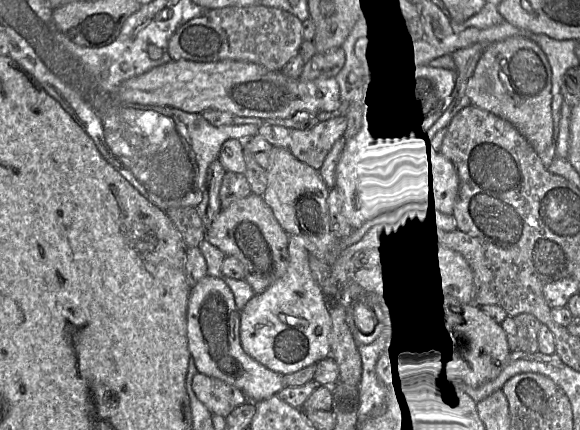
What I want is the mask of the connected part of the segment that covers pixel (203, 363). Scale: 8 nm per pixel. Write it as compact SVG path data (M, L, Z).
M208 274L191 287L187 306L187 339L198 372L240 389L247 402L261 402L277 395L284 387L291 387L284 384L283 375L268 369L243 350L240 310L231 288L222 278Z

